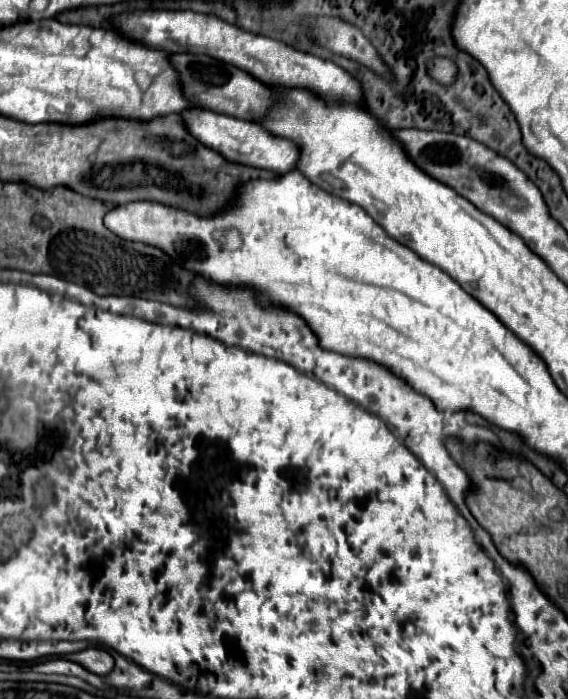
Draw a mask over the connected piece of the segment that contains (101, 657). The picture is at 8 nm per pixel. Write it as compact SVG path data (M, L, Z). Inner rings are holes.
M86 648L82 652L76 652L76 654L64 656L64 658L84 666L88 672L98 674L98 676L110 674L112 666L114 666L114 658L106 650L100 650L100 648Z

